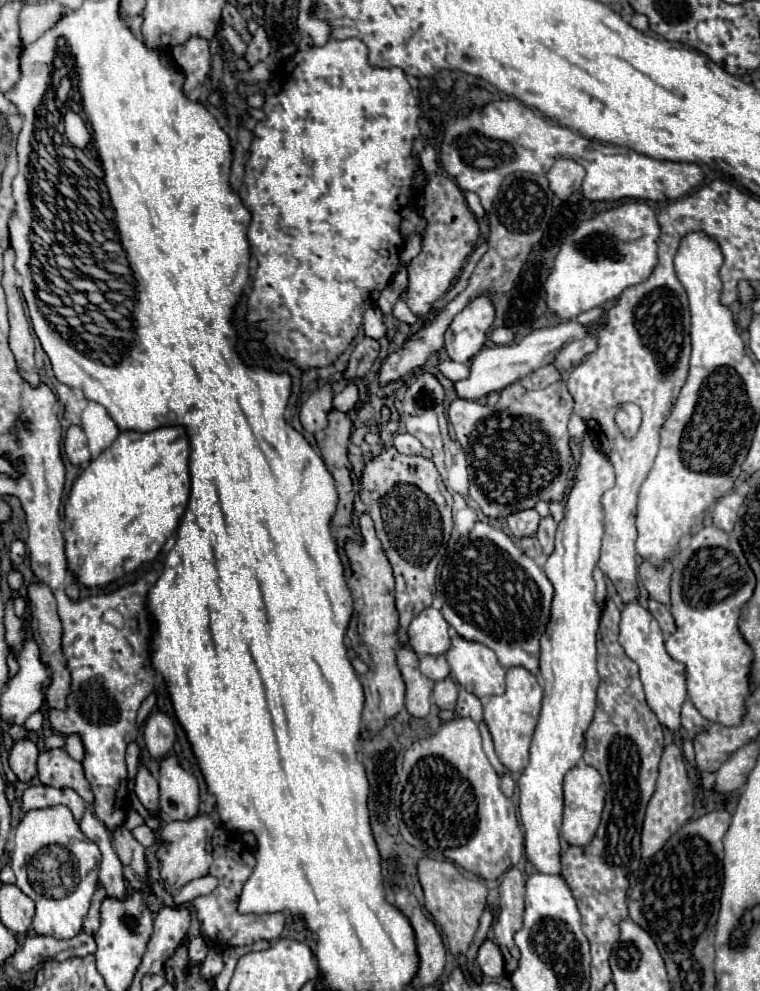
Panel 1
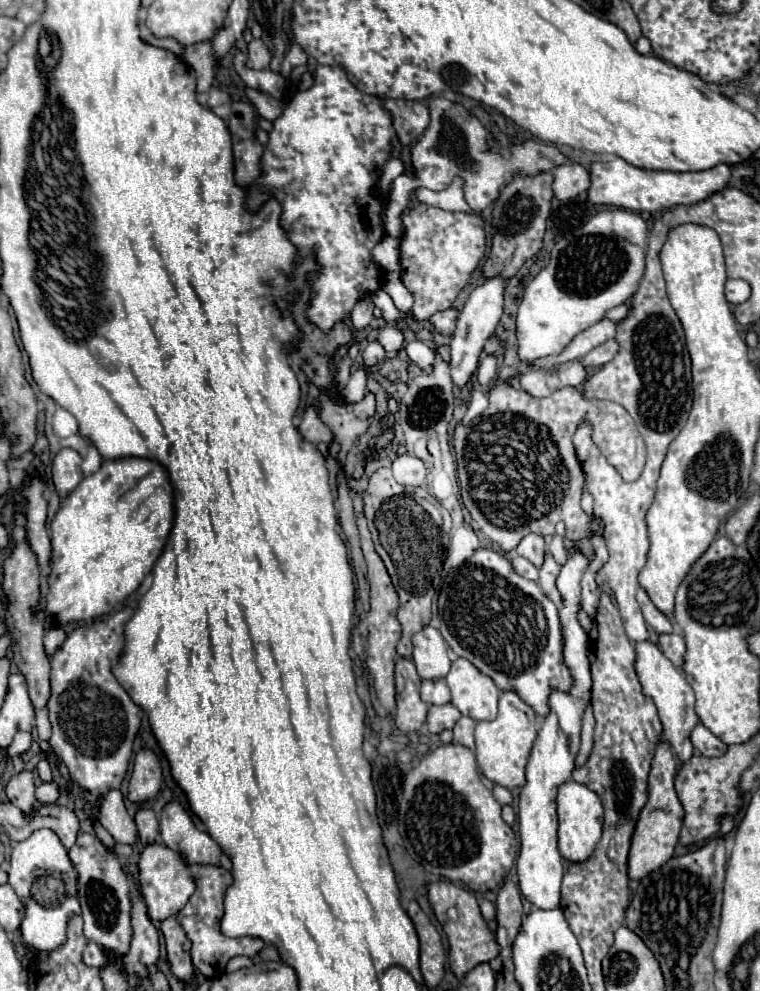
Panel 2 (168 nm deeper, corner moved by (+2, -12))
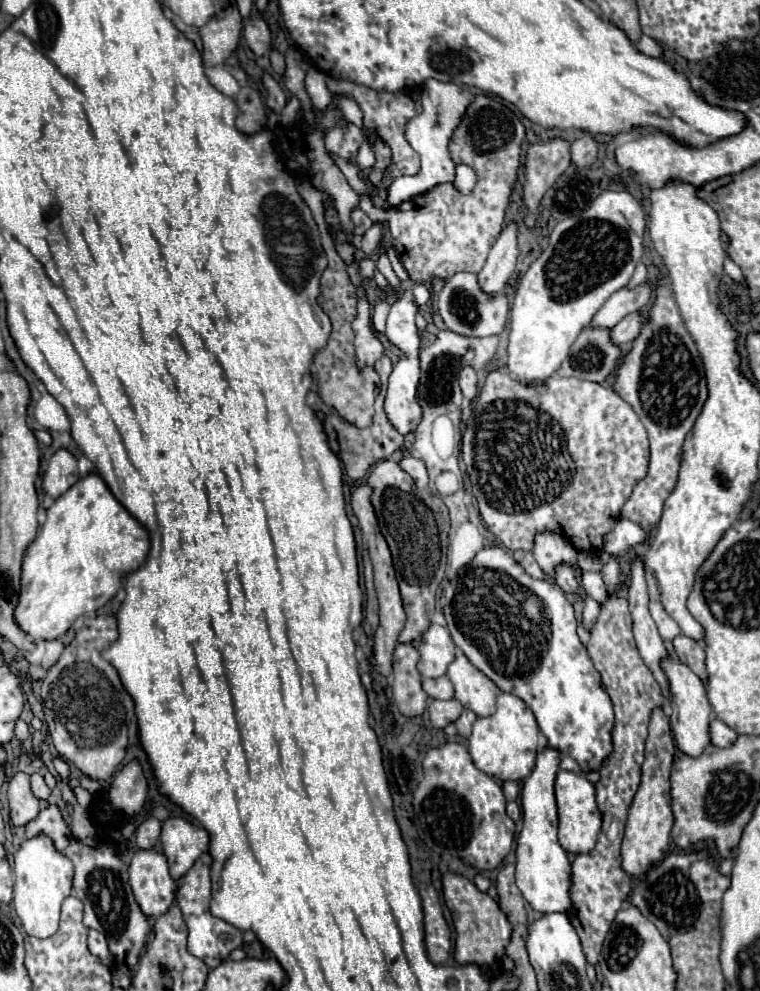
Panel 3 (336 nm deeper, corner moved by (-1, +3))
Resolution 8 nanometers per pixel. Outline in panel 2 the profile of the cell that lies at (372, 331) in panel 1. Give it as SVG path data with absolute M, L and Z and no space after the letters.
M385 326L379 330L377 334L377 342L387 350L387 352L393 352L393 350L399 350L403 346L403 334L393 328L393 326Z

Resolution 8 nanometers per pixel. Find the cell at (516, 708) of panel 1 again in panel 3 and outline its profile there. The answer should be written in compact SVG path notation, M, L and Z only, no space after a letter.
M500 693L496 713L490 717L476 719L472 735L468 737L468 751L472 755L474 765L486 775L496 777L500 781L526 779L534 769L536 745L538 745L536 719L532 711L526 707L526 703L512 693Z

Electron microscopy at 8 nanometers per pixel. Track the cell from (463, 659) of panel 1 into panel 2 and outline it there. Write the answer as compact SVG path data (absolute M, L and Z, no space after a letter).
M457 658L451 664L445 682L453 694L451 702L461 714L471 716L477 722L493 720L497 716L499 688L495 688L495 682L487 674L479 672L479 668L475 668L469 660Z

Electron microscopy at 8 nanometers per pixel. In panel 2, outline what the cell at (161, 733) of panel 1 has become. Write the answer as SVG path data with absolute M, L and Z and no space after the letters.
M143 748L135 756L135 766L129 782L129 798L135 802L143 802L153 798L163 782L161 758L151 748Z

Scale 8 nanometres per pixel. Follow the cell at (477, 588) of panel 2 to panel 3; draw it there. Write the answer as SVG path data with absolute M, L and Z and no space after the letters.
M484 547L472 563L444 587L442 609L448 621L450 635L458 649L504 693L520 697L534 713L540 731L546 737L546 747L570 755L582 773L598 771L612 753L614 711L610 695L606 693L600 673L580 643L576 615L566 593L554 581L532 579L502 547Z

